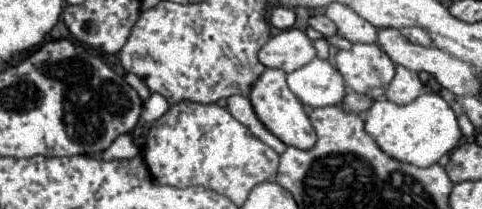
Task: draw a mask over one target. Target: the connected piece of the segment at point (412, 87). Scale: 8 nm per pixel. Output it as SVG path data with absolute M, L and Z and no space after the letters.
M396 66L396 76L386 90L386 98L392 100L394 104L408 104L420 94L422 94L422 82L418 74L404 66Z

